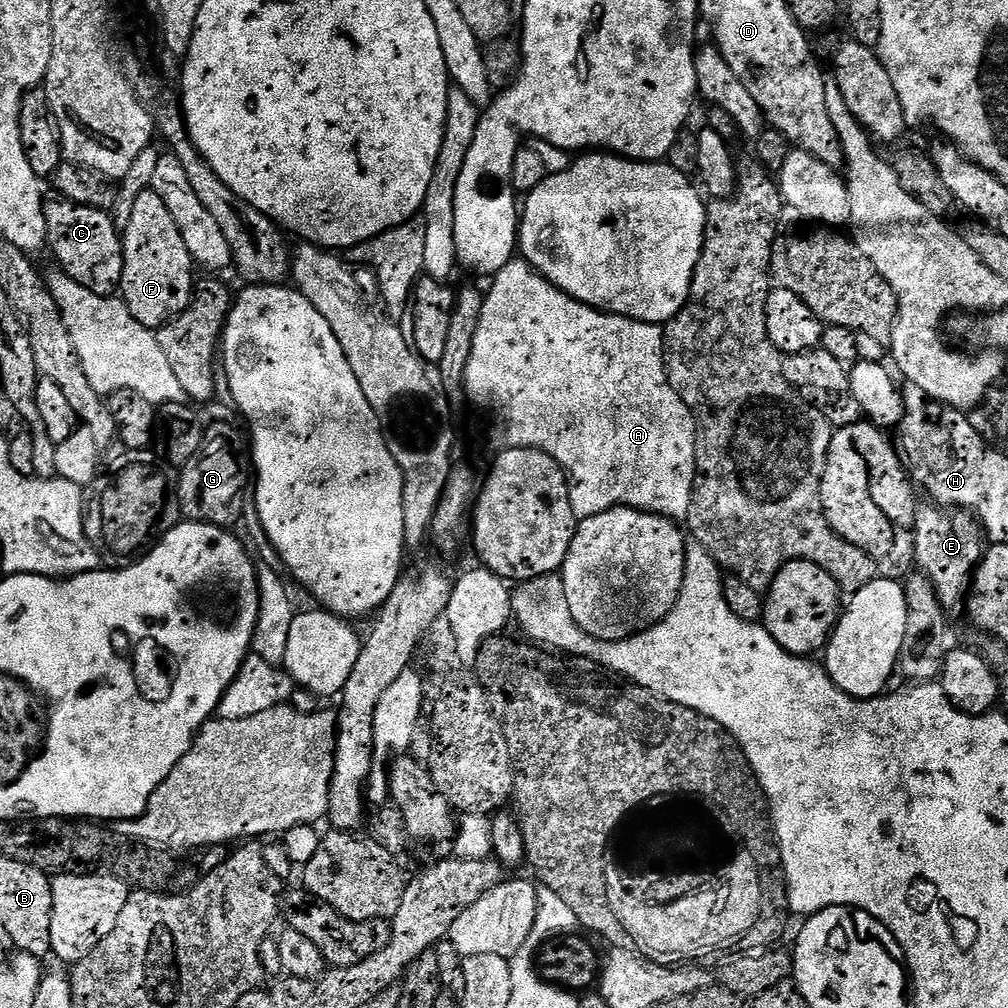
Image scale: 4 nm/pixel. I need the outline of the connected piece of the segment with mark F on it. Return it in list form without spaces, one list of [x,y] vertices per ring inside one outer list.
[[[151,190],[135,193],[132,213],[128,216],[128,225],[122,228],[124,245],[124,273],[120,279],[122,299],[128,304],[130,314],[148,329],[159,330],[168,321],[187,310],[193,300],[192,268],[194,261],[186,250],[186,244],[180,233],[180,227],[174,222],[168,207],[159,194]]]

